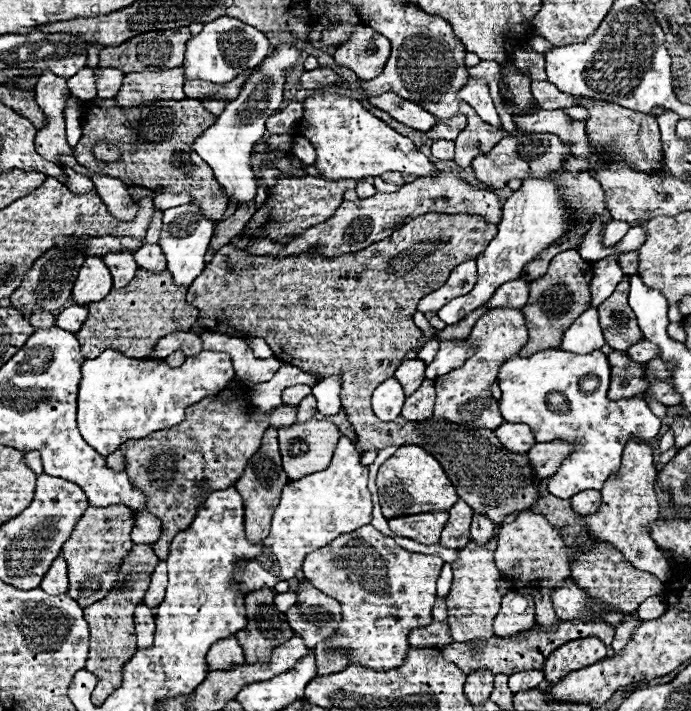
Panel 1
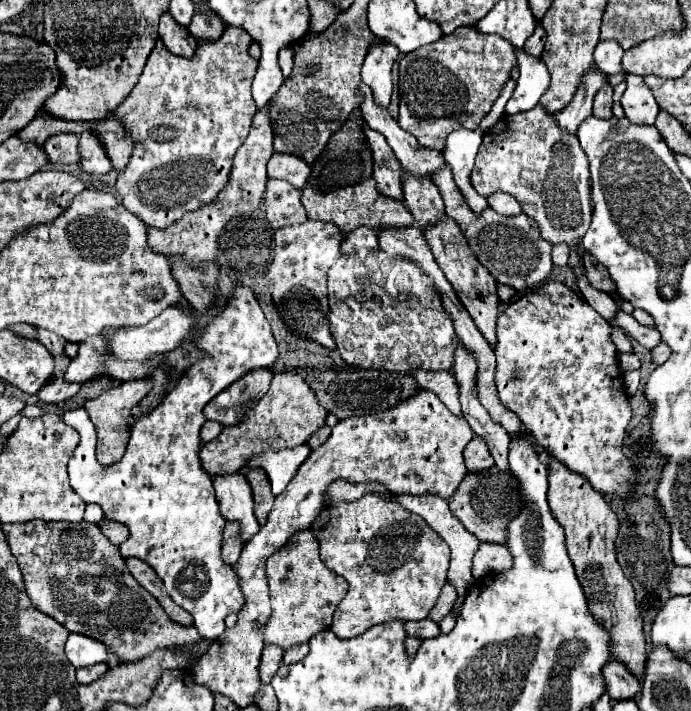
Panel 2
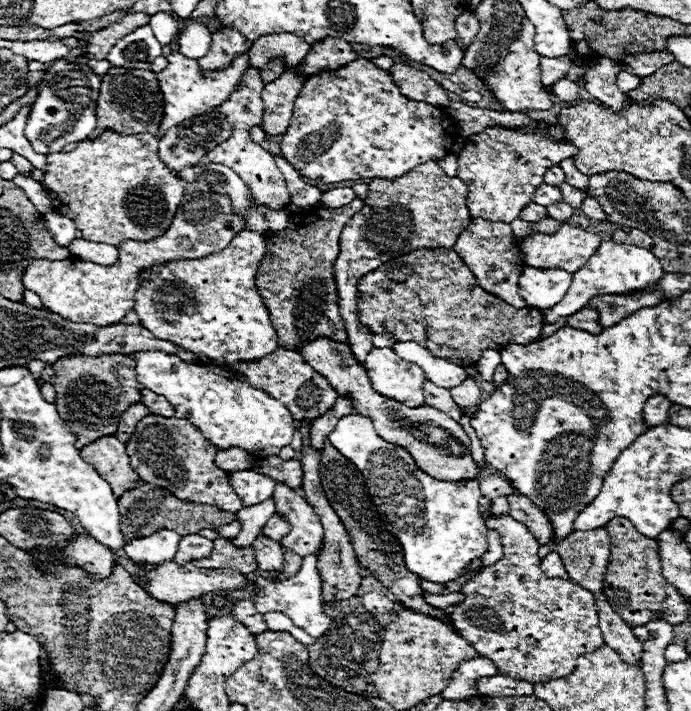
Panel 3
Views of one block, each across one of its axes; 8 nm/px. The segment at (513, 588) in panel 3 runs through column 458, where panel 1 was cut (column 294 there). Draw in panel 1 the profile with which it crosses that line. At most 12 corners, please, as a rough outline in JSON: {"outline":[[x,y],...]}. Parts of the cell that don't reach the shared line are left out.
{"outline":[[308,580],[286,610],[308,648],[336,632],[340,604]]}

